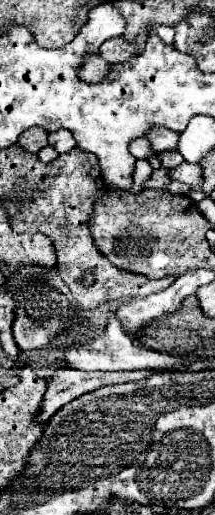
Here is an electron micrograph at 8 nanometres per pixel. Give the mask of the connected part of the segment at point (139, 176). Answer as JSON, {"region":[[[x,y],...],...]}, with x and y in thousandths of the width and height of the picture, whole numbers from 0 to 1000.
{"region":[[[637,311],[628,330],[619,330],[619,357],[600,365],[600,377],[647,377],[674,365],[674,353],[702,346],[712,326],[684,311]]]}

